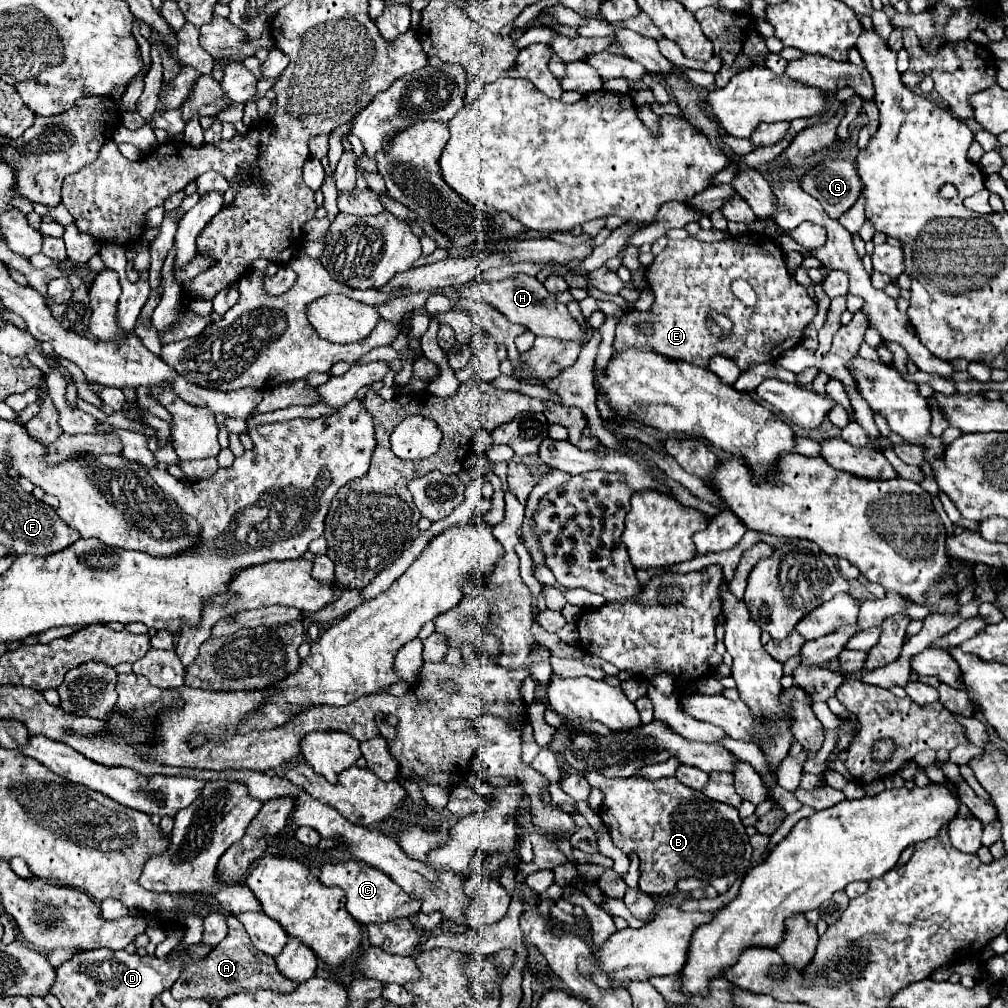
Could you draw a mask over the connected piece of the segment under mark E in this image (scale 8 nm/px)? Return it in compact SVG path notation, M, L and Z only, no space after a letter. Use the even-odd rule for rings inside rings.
M742 235L714 243L704 243L694 237L668 241L666 249L646 269L646 279L656 301L648 315L640 317L652 323L654 333L642 335L636 327L622 327L624 323L644 323L636 321L636 315L626 315L626 319L620 319L616 325L614 349L618 353L636 347L698 367L708 367L708 361L714 355L722 355L732 359L744 373L752 363L776 361L786 349L796 347L804 337L804 327L818 311L816 303L808 297L806 287L792 279L784 263L784 253L772 239L758 243L750 235ZM736 279L746 279L754 287L758 295L754 307L744 307L740 305L740 299L734 297L730 285ZM714 313L722 313L734 323L728 337L716 337L708 329L708 319Z

